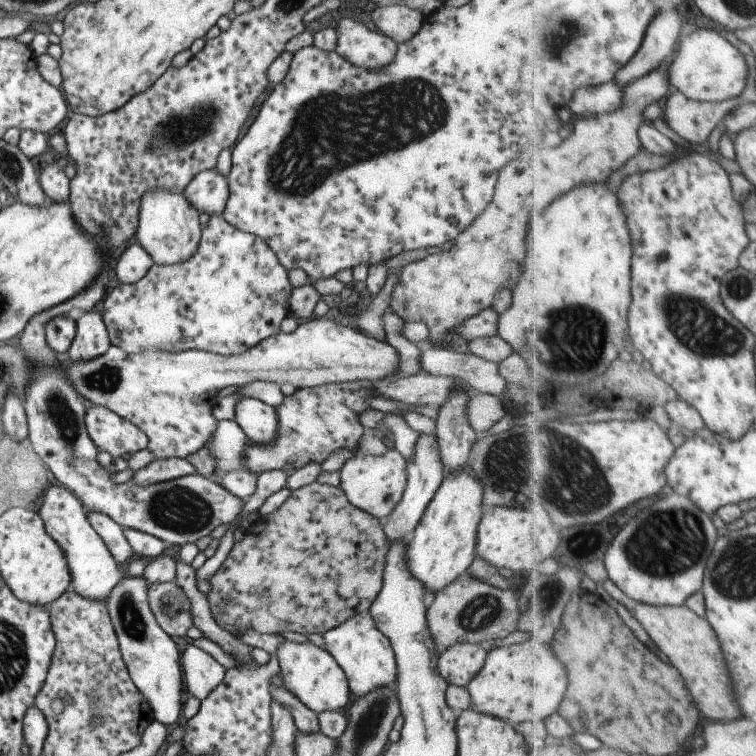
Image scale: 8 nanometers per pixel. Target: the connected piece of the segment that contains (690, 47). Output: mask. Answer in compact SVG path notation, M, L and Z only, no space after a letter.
M696 29L685 40L683 40L676 53L675 60L670 70L670 82L675 90L682 90L686 96L699 101L726 102L734 100L744 94L750 82L750 64L746 55L742 54L730 40L726 39L724 33L710 29Z

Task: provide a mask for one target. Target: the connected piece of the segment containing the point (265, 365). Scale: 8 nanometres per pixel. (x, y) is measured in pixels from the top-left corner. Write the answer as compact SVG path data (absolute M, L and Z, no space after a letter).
M312 316L301 318L292 334L278 333L234 356L200 349L126 354L122 348L110 345L104 356L94 360L70 364L66 356L59 355L59 359L62 372L66 372L78 396L133 422L146 434L153 460L162 460L186 459L205 446L218 424L213 416L216 394L226 386L244 387L256 380L280 386L288 382L297 389L360 380L372 382L392 376L402 356L390 342L370 337L351 324L332 316Z

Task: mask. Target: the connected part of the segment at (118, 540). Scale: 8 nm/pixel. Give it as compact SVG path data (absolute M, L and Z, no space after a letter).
M87 512L88 522L90 526L94 527L94 530L98 533L98 536L106 544L106 548L110 550L110 554L114 556L114 560L118 562L120 566L125 566L134 556L135 552L132 550L126 536L124 536L123 527L114 522L110 516L102 514L102 512Z

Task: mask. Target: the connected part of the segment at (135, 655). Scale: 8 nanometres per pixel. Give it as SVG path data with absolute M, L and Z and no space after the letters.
M130 576L118 582L110 592L107 610L116 631L120 652L138 692L146 698L144 705L149 720L174 724L182 711L182 678L180 656L172 636L158 624L149 604L150 584L144 576Z

